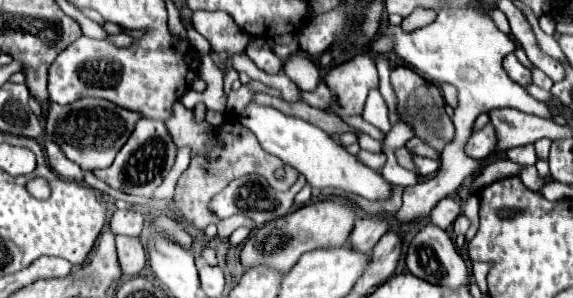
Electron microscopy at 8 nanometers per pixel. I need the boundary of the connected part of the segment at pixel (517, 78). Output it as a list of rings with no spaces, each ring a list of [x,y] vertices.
[[[509,54],[505,60],[503,60],[503,68],[507,72],[507,76],[513,80],[513,82],[519,82],[523,88],[527,88],[533,80],[531,80],[531,70],[527,70],[515,54]]]

